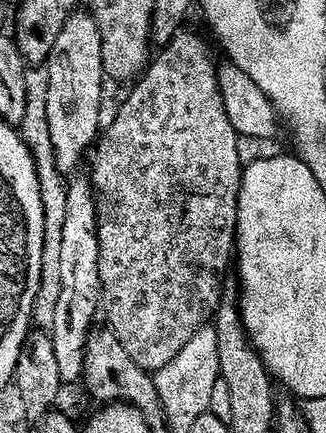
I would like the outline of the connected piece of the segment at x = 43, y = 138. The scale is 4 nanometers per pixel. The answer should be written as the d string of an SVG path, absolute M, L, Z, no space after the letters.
M30 70L28 82L28 107L20 126L23 140L36 162L36 174L40 178L40 198L44 202L44 266L40 270L40 290L34 307L33 323L39 329L54 327L54 311L60 303L60 254L64 243L64 222L68 219L68 180L56 164L56 150L52 147L52 133L48 126L48 78L49 71Z

